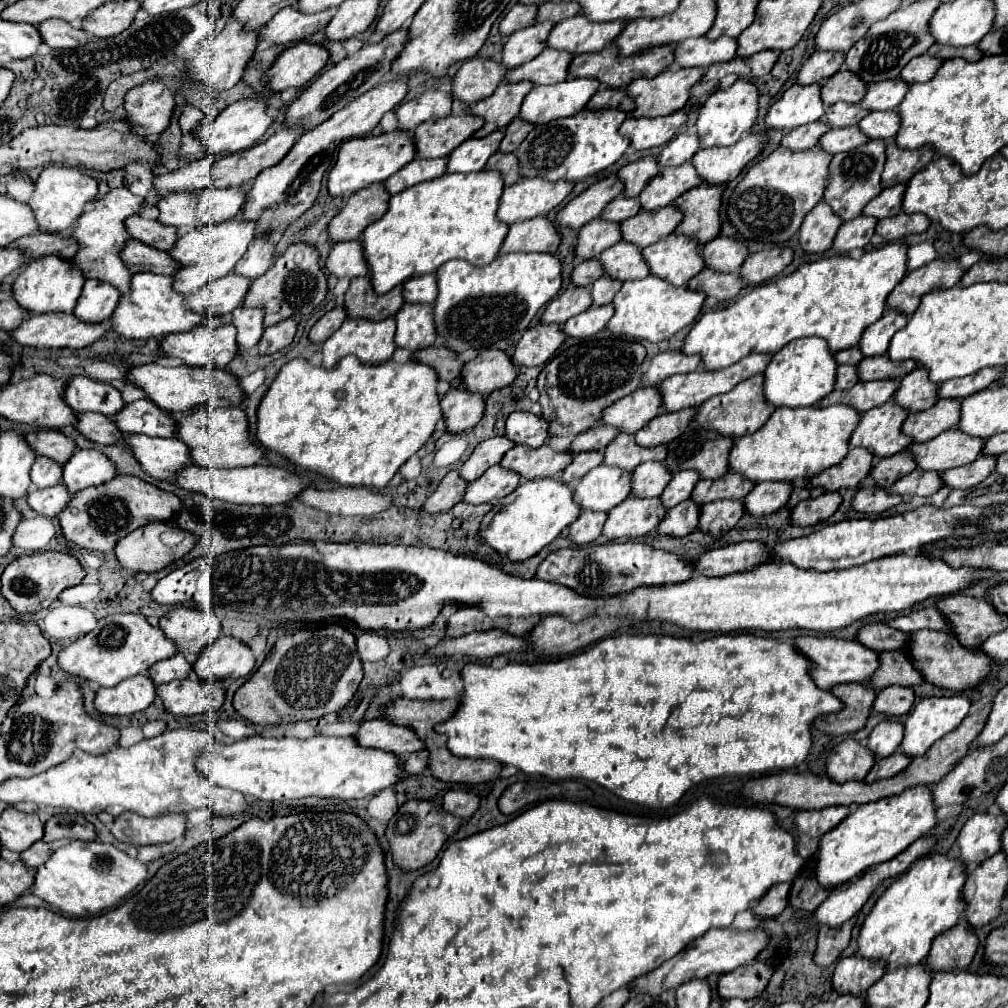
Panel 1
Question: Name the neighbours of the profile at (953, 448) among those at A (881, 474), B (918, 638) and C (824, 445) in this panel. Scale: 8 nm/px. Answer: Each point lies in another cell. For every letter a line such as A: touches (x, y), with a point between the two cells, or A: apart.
A: touches (913, 457)
B: apart
C: apart

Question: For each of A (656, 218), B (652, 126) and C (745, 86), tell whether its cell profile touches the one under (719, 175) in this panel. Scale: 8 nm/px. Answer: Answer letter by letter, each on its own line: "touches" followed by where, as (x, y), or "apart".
A: apart
B: apart
C: touches (725, 145)

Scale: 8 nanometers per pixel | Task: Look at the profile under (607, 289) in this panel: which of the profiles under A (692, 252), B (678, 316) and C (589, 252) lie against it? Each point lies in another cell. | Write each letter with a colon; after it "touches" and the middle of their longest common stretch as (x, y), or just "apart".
A: apart
B: touches (617, 292)
C: apart

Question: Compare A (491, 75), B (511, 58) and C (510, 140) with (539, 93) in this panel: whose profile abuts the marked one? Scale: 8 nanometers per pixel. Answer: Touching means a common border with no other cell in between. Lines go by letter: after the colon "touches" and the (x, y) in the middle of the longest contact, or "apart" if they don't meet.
A: apart
B: apart
C: touches (525, 120)

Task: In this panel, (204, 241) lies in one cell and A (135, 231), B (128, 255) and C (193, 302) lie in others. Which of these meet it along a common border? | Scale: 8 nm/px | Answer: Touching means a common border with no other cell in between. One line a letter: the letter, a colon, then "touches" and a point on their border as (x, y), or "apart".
A: touches (175, 242)
B: touches (177, 261)
C: touches (209, 282)

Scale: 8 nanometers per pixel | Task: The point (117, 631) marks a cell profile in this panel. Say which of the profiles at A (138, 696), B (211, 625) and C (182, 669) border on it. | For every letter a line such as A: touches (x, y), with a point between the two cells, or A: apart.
A: touches (121, 680)
B: touches (168, 637)
C: touches (162, 660)

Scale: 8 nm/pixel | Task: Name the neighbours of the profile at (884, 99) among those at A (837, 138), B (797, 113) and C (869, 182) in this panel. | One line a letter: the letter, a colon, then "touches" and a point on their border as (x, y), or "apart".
A: apart
B: apart
C: apart

